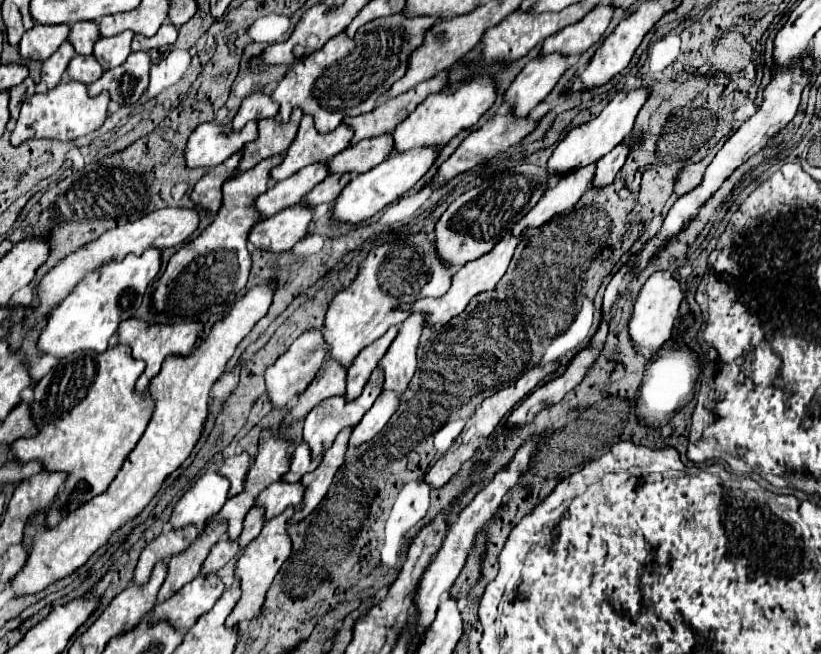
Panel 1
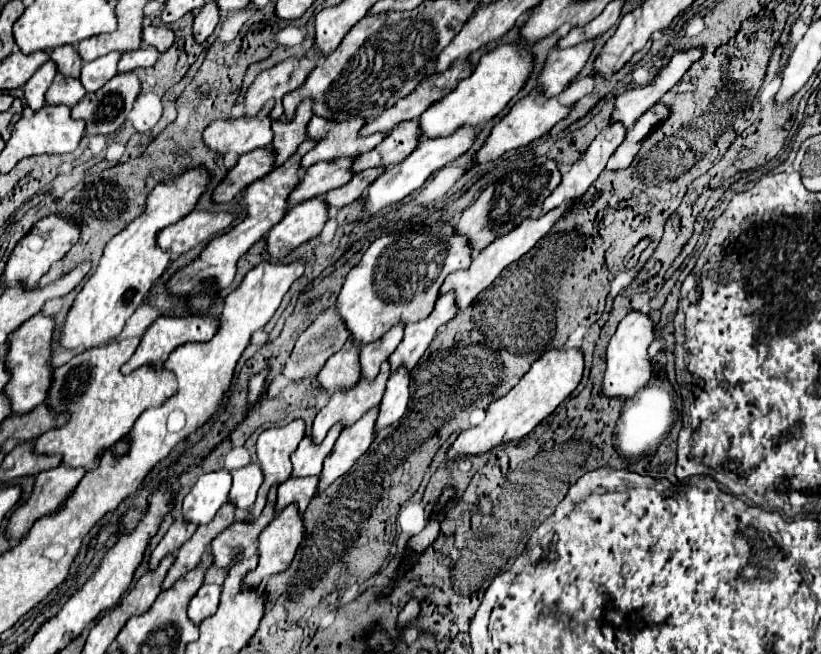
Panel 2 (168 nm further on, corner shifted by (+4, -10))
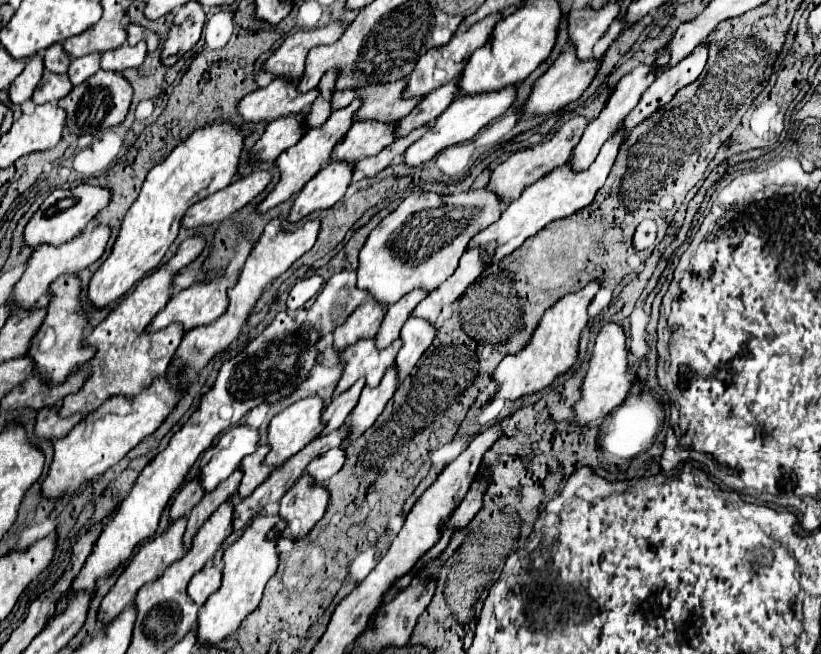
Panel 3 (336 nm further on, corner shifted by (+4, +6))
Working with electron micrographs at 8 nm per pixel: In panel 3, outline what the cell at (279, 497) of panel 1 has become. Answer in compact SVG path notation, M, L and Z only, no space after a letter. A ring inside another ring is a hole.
M340 448L328 450L326 454L316 456L304 470L304 474L308 474L314 484L324 484L330 476L334 476L344 464L344 452Z

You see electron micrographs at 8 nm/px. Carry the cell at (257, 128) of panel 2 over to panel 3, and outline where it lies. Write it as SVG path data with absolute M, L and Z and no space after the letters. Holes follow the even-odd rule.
M272 80L266 88L258 88L244 96L236 110L244 122L272 122L290 114L300 114L308 110L308 104L316 98L310 90L300 94L296 84L284 84L284 80Z

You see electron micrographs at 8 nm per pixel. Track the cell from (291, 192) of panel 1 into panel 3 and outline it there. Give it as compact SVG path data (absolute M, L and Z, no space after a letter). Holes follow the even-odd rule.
M376 120L354 122L350 126L348 134L334 146L328 162L354 164L356 160L378 154L382 148L392 144L394 126L396 124L384 124L384 122L376 122Z

